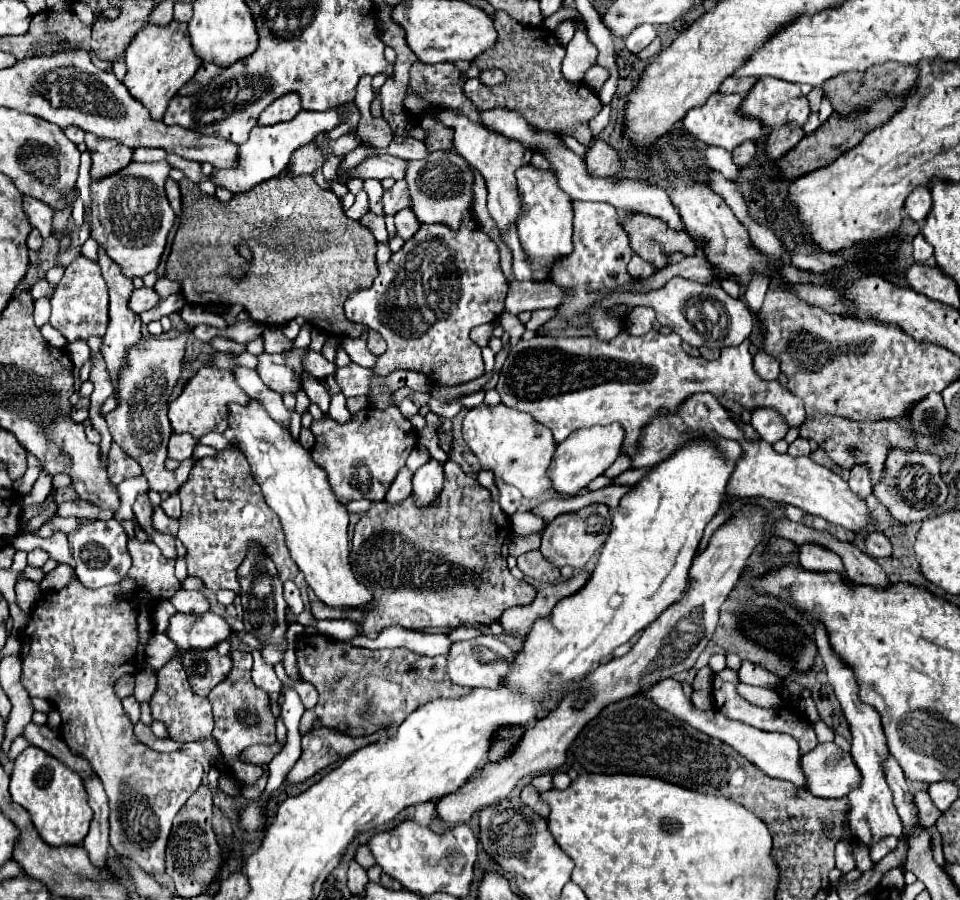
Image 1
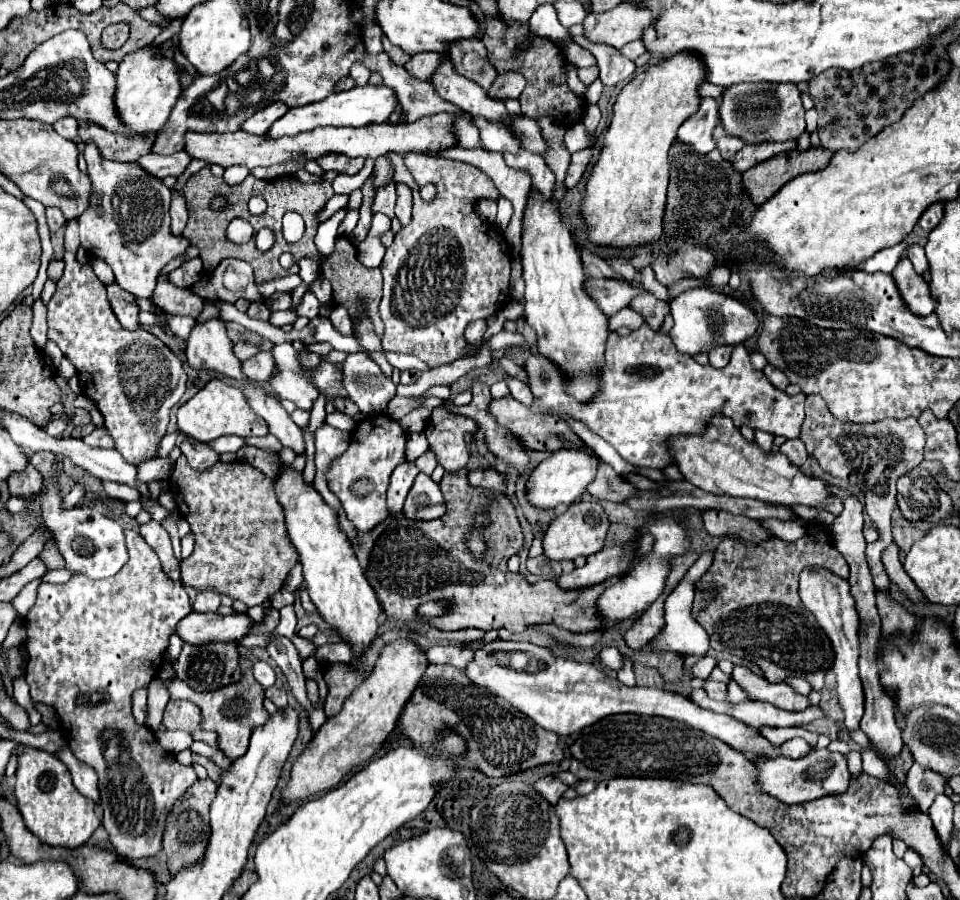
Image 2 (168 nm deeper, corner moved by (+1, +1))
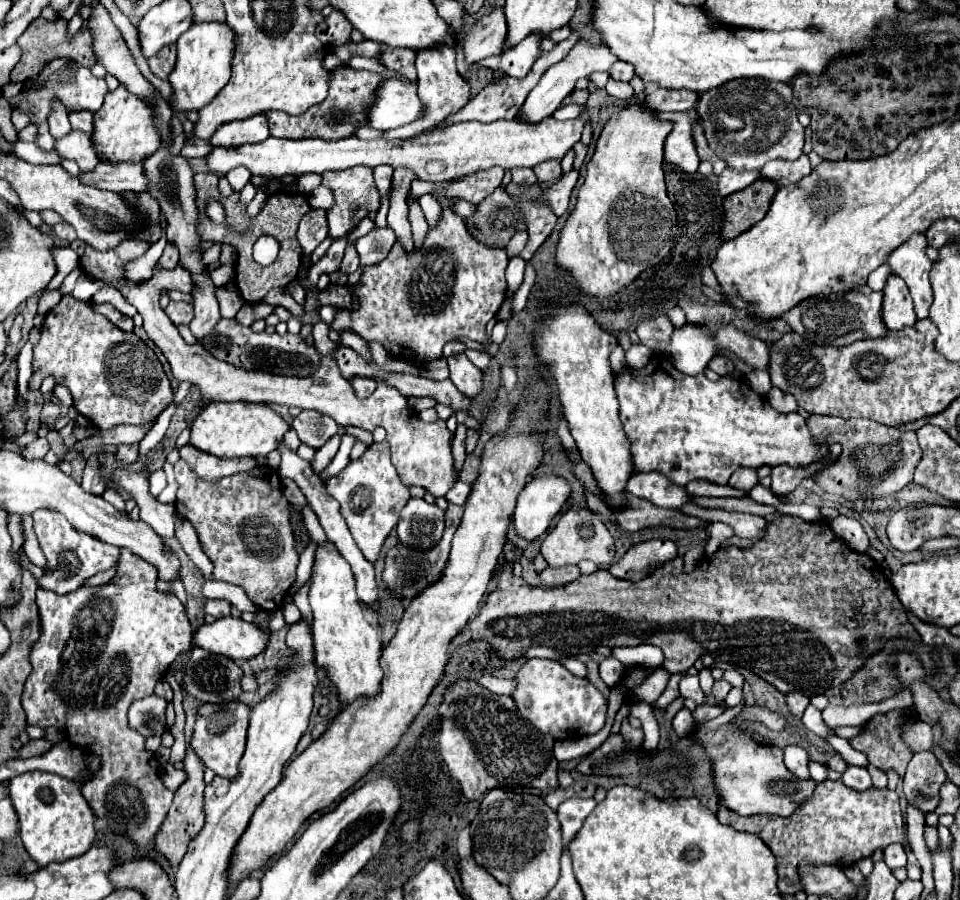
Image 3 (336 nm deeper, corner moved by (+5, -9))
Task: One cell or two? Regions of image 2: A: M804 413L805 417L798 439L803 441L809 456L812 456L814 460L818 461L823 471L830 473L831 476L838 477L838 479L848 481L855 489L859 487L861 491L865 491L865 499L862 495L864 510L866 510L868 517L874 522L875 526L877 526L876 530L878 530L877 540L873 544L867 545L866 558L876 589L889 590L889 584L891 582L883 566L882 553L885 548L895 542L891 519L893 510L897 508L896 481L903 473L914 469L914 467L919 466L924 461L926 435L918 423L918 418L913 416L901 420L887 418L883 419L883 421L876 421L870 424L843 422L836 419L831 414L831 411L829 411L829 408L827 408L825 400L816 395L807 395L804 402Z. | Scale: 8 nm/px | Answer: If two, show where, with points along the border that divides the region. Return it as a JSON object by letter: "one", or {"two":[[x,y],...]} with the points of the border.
{"A":"one"}

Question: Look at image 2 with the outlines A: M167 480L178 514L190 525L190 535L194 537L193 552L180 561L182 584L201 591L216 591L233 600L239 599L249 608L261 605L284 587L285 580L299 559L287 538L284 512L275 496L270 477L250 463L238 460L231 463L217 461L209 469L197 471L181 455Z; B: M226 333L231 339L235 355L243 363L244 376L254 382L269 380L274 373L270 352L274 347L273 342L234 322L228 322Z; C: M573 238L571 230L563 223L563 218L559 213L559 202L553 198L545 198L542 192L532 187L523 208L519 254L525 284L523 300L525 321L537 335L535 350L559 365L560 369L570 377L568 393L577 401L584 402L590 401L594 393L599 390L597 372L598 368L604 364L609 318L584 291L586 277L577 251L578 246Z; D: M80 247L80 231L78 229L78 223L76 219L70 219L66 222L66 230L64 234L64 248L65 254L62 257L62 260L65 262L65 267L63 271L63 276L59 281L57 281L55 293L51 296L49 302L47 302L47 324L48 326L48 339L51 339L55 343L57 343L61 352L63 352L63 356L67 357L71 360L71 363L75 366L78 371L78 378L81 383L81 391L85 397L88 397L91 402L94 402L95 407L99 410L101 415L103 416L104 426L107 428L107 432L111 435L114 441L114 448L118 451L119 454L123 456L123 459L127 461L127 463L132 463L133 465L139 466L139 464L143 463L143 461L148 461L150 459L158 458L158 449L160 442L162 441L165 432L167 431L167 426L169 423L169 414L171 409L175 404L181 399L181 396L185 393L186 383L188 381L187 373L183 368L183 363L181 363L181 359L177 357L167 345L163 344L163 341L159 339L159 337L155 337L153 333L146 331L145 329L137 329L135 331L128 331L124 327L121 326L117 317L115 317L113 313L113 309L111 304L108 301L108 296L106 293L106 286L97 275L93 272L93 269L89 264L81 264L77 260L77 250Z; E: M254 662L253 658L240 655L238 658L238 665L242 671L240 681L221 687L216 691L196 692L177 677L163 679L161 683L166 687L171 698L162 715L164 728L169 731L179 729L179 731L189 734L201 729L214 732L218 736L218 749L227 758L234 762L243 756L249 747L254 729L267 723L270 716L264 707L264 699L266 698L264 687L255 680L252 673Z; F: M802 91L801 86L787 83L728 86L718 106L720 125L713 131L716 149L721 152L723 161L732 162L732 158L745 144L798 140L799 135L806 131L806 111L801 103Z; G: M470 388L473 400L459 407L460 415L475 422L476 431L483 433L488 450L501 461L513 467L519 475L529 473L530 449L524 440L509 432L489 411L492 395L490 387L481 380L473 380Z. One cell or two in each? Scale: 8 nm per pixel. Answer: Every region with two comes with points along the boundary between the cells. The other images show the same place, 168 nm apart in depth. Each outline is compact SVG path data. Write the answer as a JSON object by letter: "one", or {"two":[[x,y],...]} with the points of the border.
{"A":"one","B":{"two":[[269,352],[260,350],[242,362]]},"C":"one","D":"one","E":{"two":[[171,700],[187,699],[192,701],[201,713],[202,728]]},"F":{"two":[[720,124],[728,135],[734,135],[746,143]]},"G":"one"}

